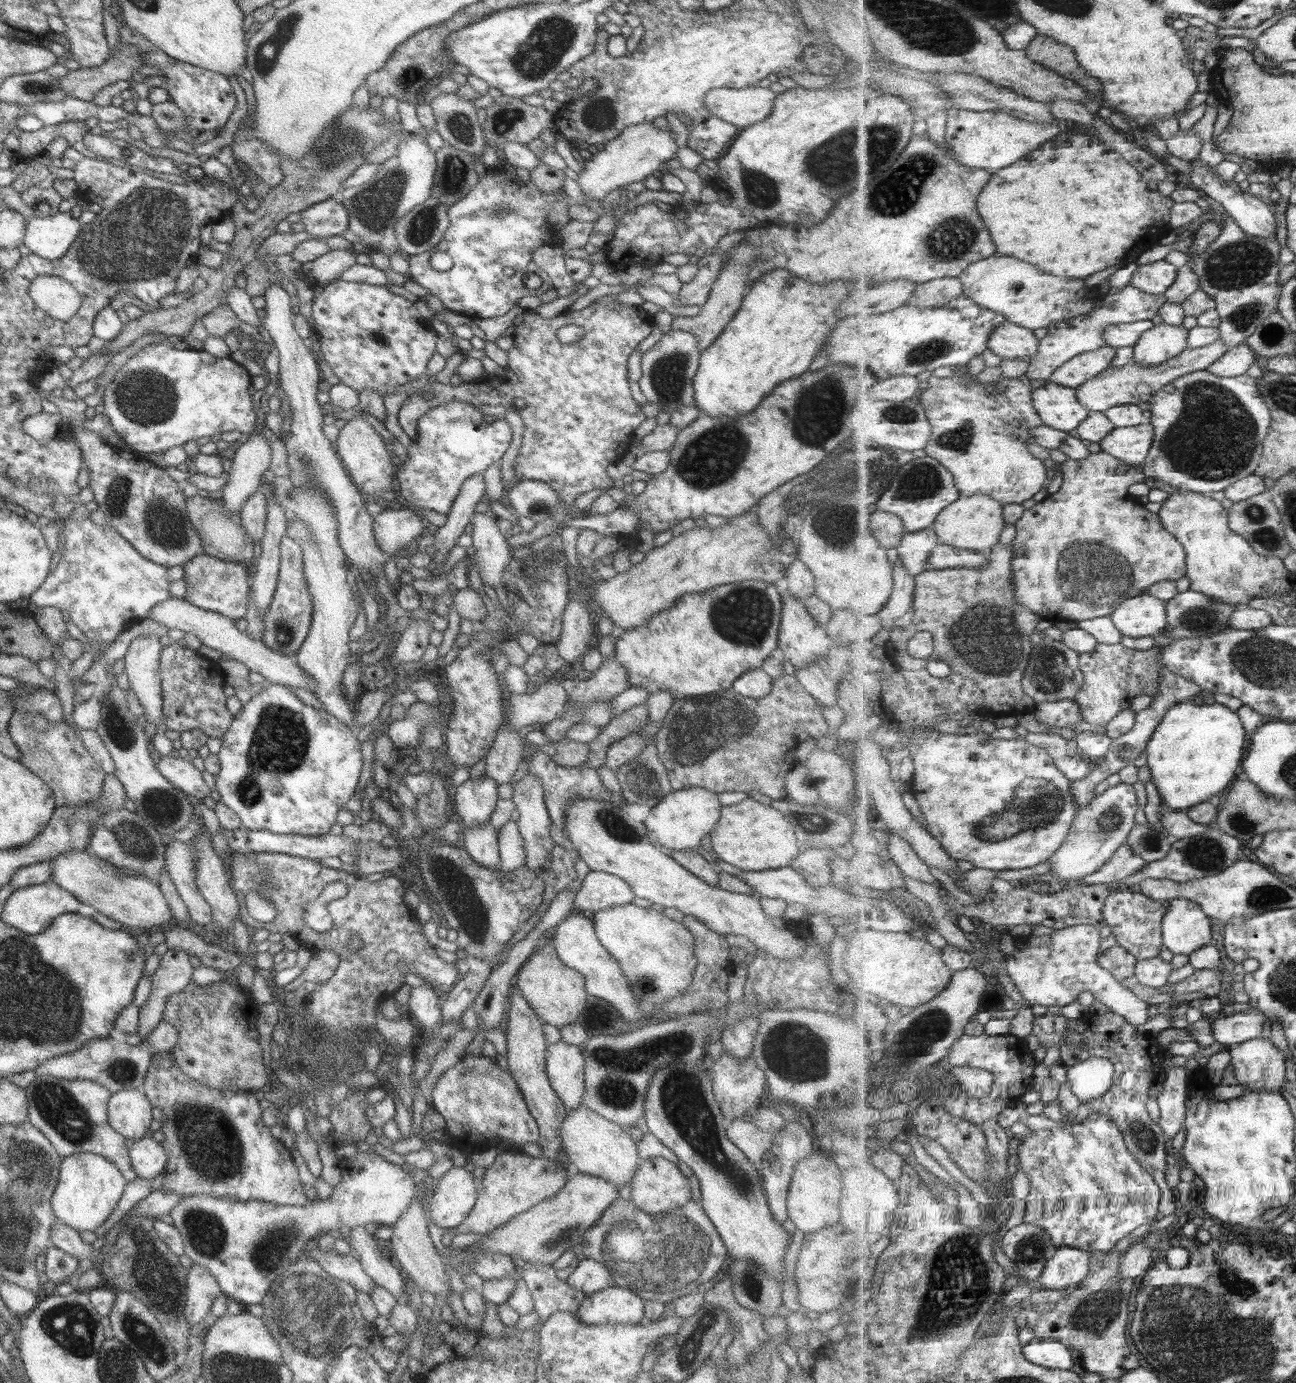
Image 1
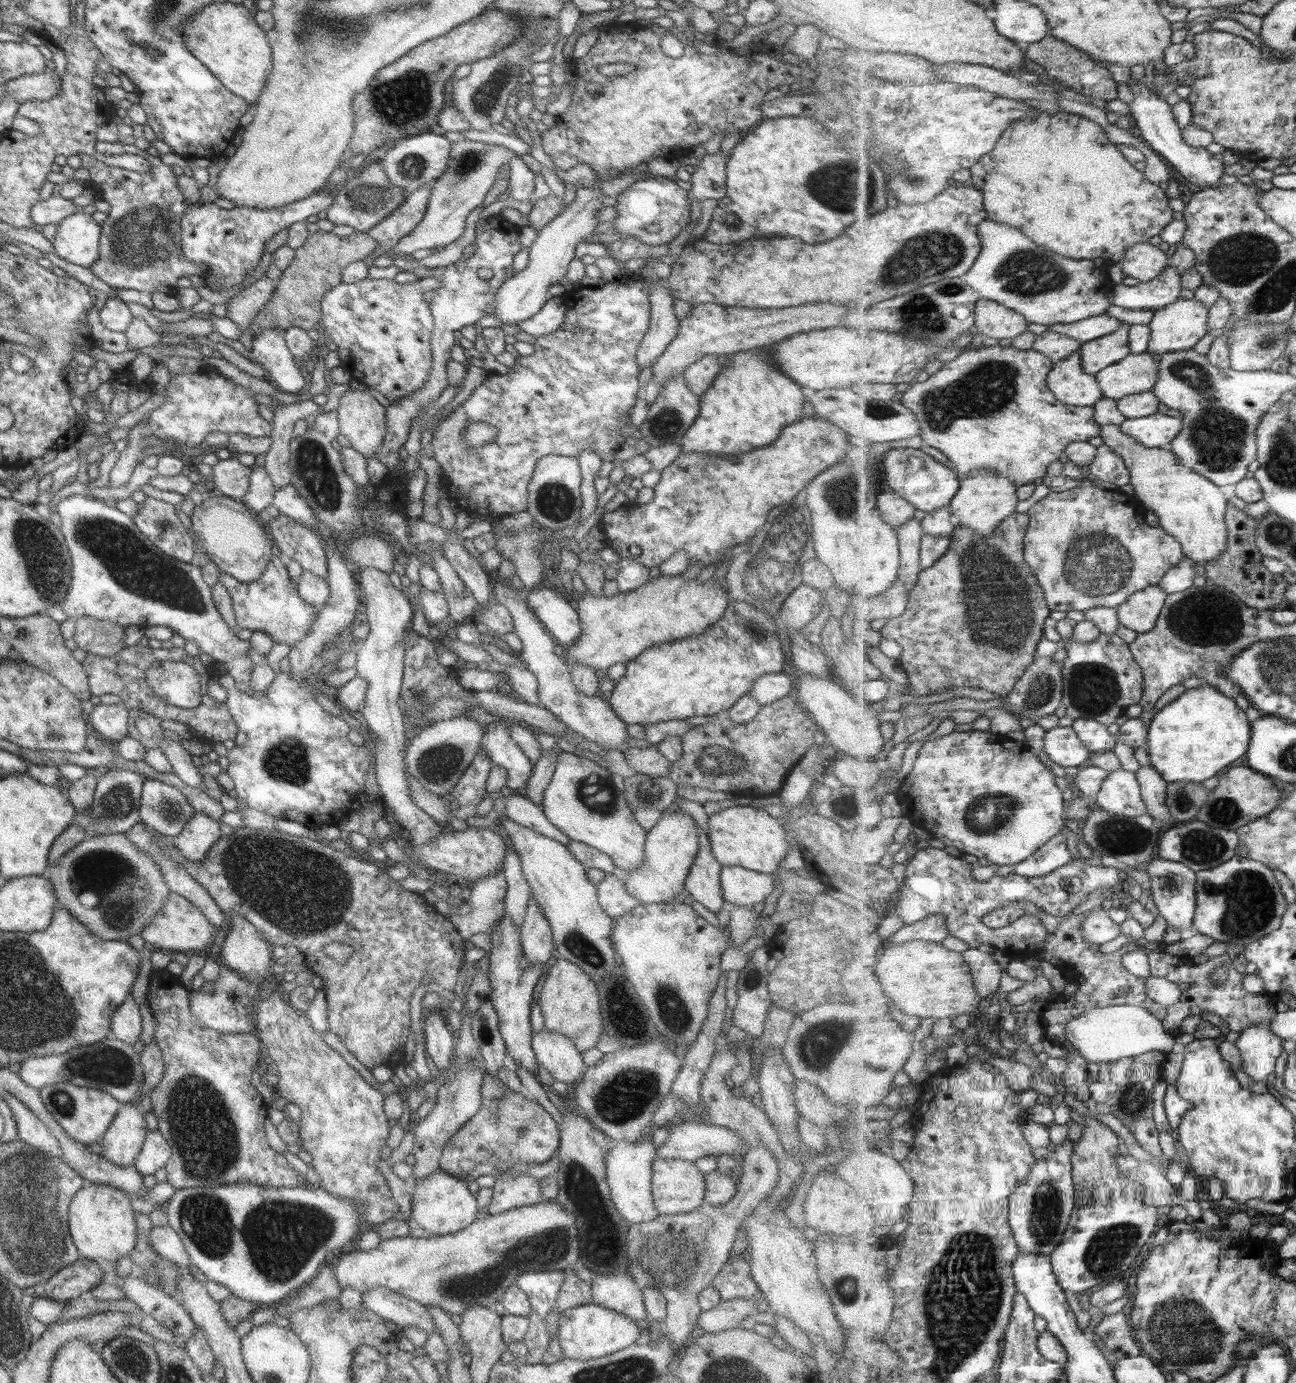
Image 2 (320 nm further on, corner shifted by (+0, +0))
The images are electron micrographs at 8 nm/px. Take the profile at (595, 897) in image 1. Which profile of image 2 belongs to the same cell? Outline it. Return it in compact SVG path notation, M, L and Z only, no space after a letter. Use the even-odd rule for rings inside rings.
M605 873L603 880L596 884L596 901L609 919L617 919L632 910L638 903L627 894L622 878L618 873Z

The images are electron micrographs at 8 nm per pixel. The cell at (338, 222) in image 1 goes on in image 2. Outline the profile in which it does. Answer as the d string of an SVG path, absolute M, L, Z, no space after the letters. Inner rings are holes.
M367 163L366 167L356 177L347 180L335 191L333 202L325 210L327 222L333 226L349 226L357 232L366 232L373 225L383 221L404 200L403 190L389 186L389 180L379 163Z

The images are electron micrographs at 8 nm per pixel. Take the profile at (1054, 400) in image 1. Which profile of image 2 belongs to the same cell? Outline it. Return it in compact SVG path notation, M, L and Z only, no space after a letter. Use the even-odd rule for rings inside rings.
M1080 350L1054 363L1048 385L1069 406L1095 406L1105 397L1096 375L1084 370Z

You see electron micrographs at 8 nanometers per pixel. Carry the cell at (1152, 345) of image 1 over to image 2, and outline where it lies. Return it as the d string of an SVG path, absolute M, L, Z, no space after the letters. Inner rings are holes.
M1180 298L1166 308L1153 311L1149 352L1165 354L1195 348L1210 333L1210 308L1197 298Z

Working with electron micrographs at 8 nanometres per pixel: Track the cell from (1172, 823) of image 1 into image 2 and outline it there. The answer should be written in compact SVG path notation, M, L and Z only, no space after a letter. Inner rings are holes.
M1152 765L1143 766L1136 772L1137 778L1142 786L1142 797L1148 806L1148 814L1151 815L1159 825L1169 828L1178 824L1176 818L1169 812L1165 804L1168 782L1162 774Z

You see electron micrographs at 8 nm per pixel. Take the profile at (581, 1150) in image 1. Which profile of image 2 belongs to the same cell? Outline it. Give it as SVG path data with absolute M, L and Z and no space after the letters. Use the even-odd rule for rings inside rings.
M649 1137L637 1143L625 1143L623 1141L609 1142L609 1150L605 1155L605 1183L609 1189L609 1200L613 1203L617 1214L628 1225L649 1222L657 1218L658 1212L653 1206L650 1193L651 1166L655 1157L656 1146Z

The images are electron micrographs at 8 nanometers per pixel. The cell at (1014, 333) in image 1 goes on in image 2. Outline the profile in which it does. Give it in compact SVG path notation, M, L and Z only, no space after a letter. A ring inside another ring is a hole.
M979 299L976 304L976 327L979 334L991 338L1017 338L1027 332L1028 320L1000 302Z

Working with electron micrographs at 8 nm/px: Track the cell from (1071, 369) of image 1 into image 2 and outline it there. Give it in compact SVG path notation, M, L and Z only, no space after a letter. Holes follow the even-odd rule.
M1123 323L1115 332L1106 334L1088 343L1082 343L1083 368L1096 375L1108 366L1121 362L1132 353L1129 346L1130 325Z

